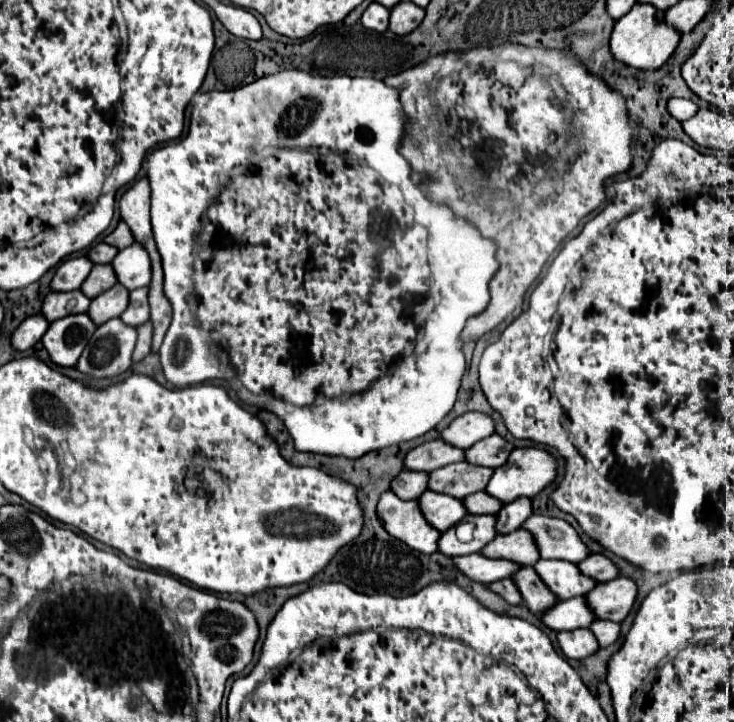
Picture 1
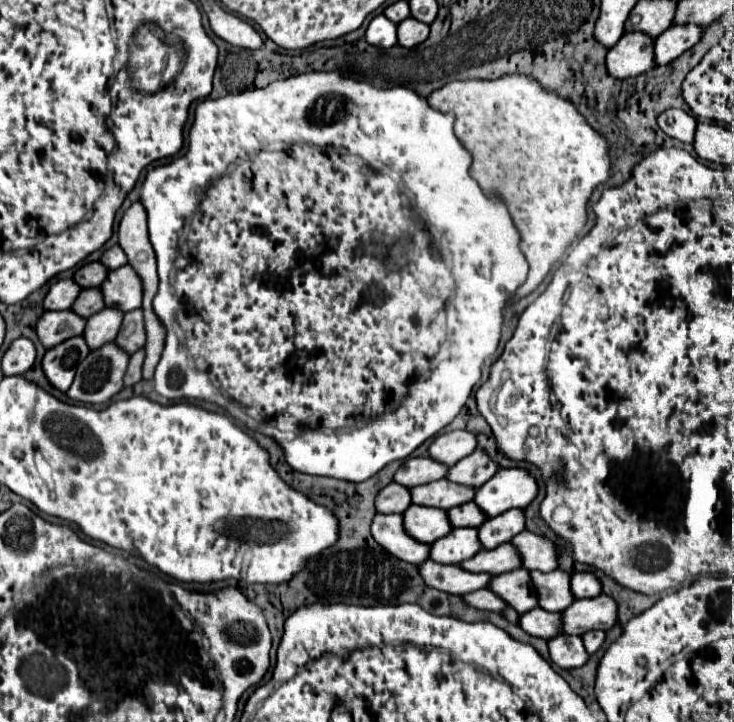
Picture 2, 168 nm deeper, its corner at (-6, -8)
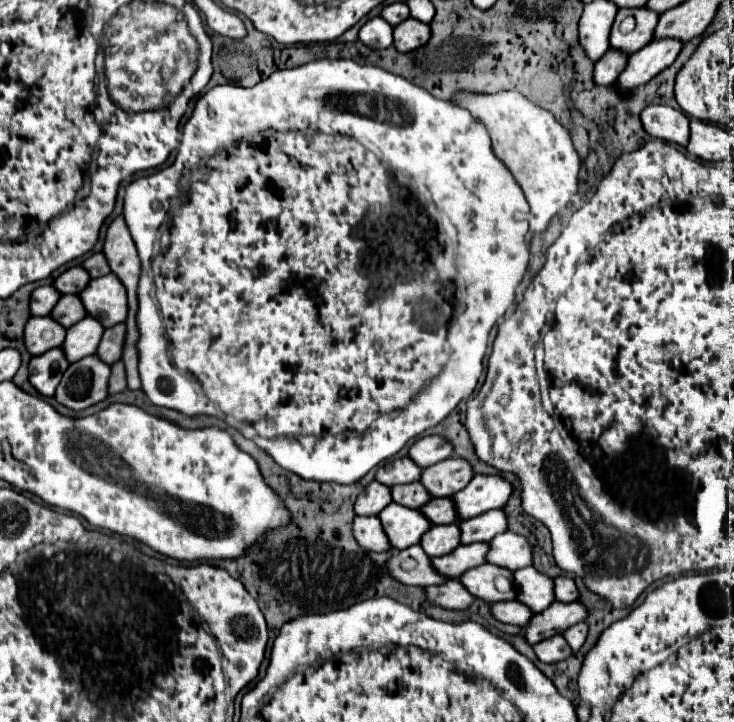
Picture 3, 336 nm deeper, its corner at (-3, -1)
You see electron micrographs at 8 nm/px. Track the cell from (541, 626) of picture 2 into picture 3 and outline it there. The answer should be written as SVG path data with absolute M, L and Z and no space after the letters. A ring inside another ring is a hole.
M519 600L495 602L495 604L491 604L491 614L505 624L515 624L521 628L525 628L525 624L529 624L529 620L533 616L533 612Z

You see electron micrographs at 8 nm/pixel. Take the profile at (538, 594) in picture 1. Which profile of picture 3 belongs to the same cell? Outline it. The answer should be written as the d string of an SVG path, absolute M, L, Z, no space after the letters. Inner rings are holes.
M483 564L479 568L471 568L467 570L461 578L465 588L469 588L471 594L475 594L477 598L485 600L485 602L503 602L503 600L515 600L517 598L517 590L513 586L513 572L495 564ZM505 578L509 584L507 588L497 588L497 580Z

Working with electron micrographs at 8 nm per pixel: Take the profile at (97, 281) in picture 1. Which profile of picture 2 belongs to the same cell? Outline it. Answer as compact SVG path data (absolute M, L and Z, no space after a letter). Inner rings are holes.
M82 289L78 299L72 305L72 311L76 315L82 315L82 319L88 319L102 309L104 309L104 301L102 301L100 289Z

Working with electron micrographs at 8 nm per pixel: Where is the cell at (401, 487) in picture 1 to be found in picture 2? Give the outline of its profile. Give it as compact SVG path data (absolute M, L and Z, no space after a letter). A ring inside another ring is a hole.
M390 483L384 489L380 489L376 501L374 501L376 513L402 513L406 507L410 507L410 491L406 487L400 487L398 483Z

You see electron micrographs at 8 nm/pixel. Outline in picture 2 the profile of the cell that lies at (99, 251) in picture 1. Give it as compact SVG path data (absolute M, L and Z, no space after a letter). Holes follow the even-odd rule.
M96 261L96 263L88 263L88 265L82 265L76 273L74 273L74 281L82 287L82 289L90 289L90 287L100 287L102 281L106 279L108 275L108 269Z

